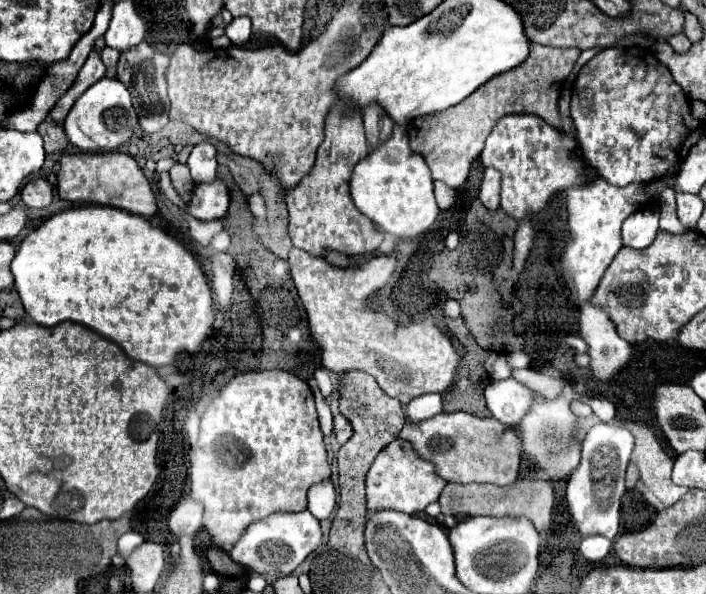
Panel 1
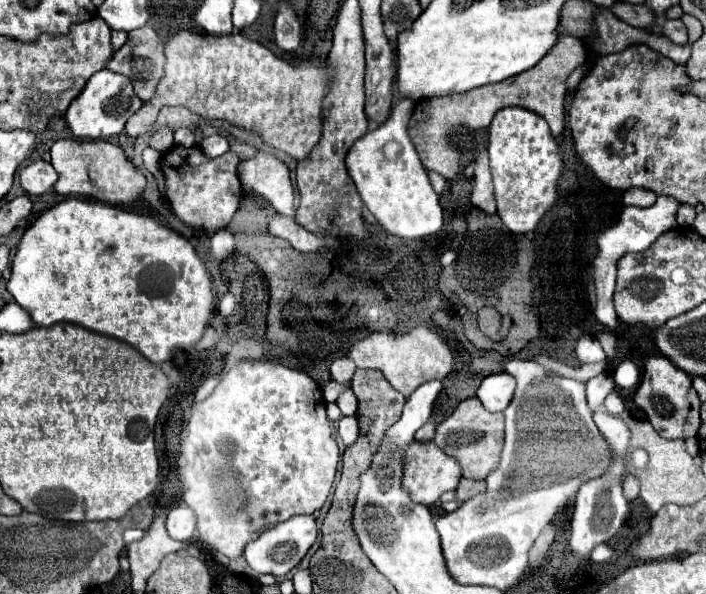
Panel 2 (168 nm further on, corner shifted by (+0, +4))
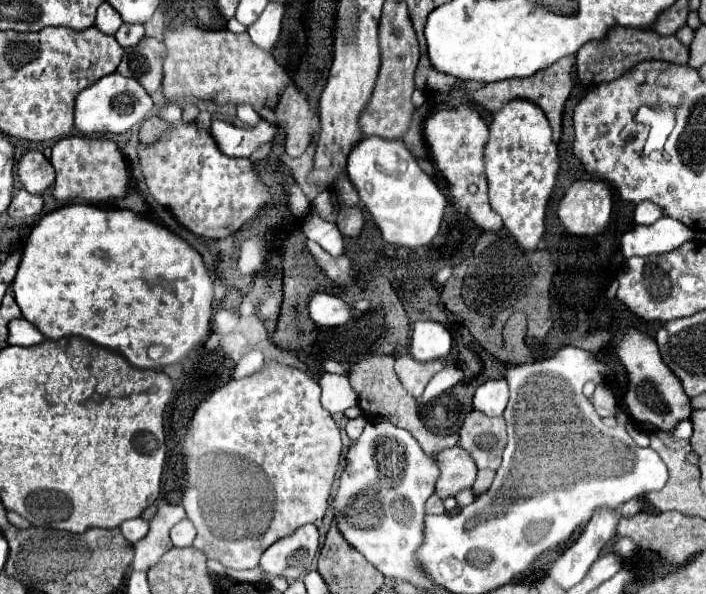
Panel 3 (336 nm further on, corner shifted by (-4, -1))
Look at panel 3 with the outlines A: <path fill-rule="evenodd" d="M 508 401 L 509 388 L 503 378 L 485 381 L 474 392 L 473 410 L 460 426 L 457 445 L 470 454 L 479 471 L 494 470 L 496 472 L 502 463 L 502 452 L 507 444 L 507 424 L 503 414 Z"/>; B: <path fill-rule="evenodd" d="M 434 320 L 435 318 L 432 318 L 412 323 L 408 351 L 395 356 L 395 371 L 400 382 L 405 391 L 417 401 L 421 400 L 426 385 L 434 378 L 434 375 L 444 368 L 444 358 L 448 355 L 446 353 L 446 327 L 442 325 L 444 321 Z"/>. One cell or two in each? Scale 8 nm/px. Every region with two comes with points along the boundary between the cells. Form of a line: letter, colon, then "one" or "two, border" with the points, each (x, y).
A: two, border (473, 410), (477, 409), (488, 416), (502, 416)
B: two, border (407, 351), (421, 361), (435, 359), (443, 361)

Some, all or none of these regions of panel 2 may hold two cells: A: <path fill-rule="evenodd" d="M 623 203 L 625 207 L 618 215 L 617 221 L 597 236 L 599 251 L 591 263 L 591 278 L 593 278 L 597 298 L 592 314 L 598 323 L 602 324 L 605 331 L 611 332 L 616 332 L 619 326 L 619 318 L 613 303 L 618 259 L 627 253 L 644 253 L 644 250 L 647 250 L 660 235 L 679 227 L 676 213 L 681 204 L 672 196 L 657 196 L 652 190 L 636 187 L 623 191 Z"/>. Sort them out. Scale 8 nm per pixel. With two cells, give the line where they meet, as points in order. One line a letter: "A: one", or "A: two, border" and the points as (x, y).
A: two, border (657, 196), (655, 201), (647, 207), (639, 207), (637, 205), (625, 206)

